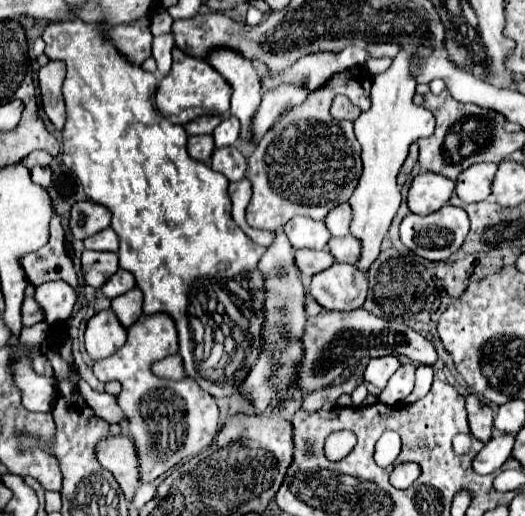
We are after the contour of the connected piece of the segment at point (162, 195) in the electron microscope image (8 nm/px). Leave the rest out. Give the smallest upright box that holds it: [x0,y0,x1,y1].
[43,19,267,397]

